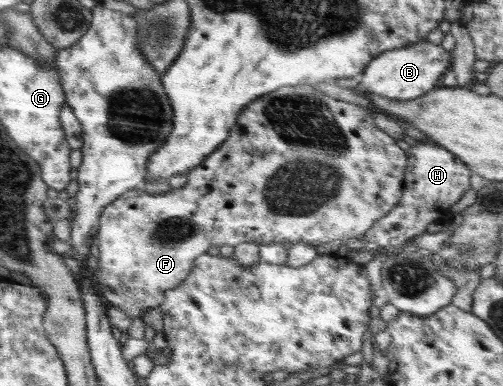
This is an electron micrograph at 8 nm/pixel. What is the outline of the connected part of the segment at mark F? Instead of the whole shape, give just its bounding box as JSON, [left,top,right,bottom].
[92,83,408,319]

